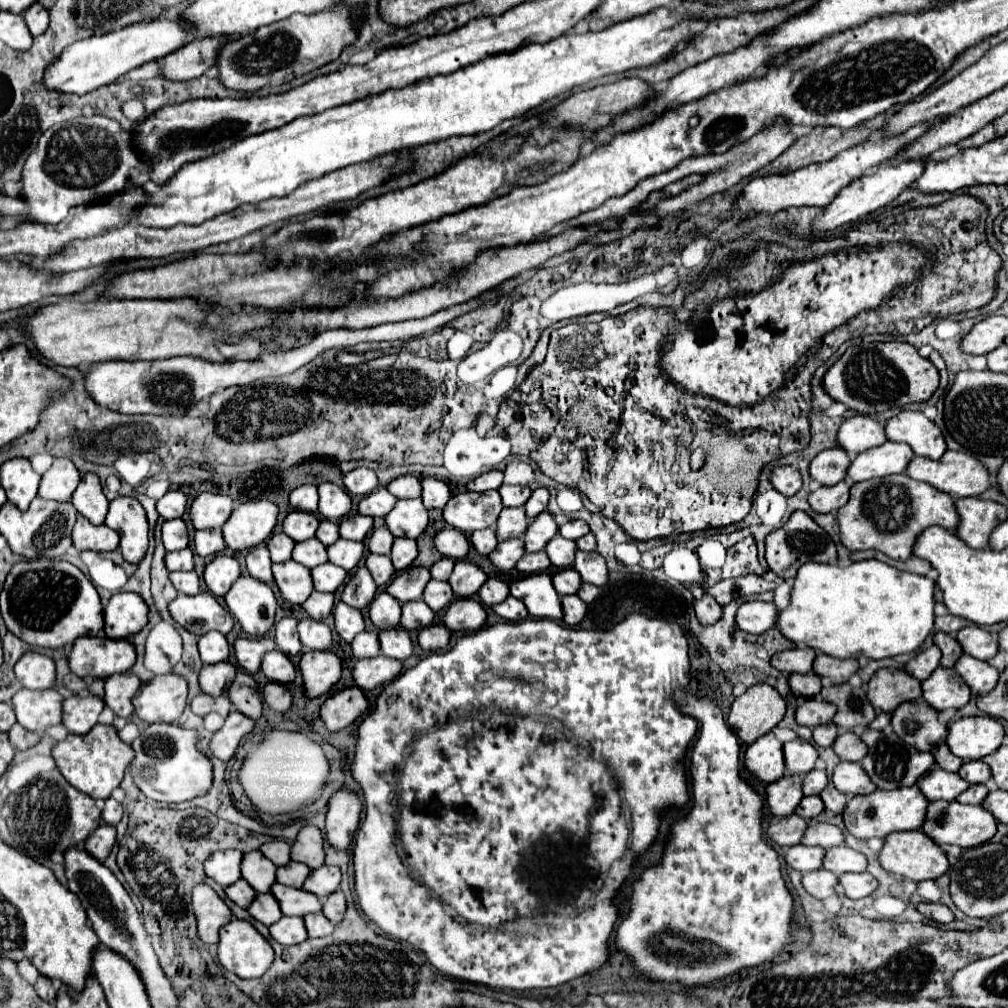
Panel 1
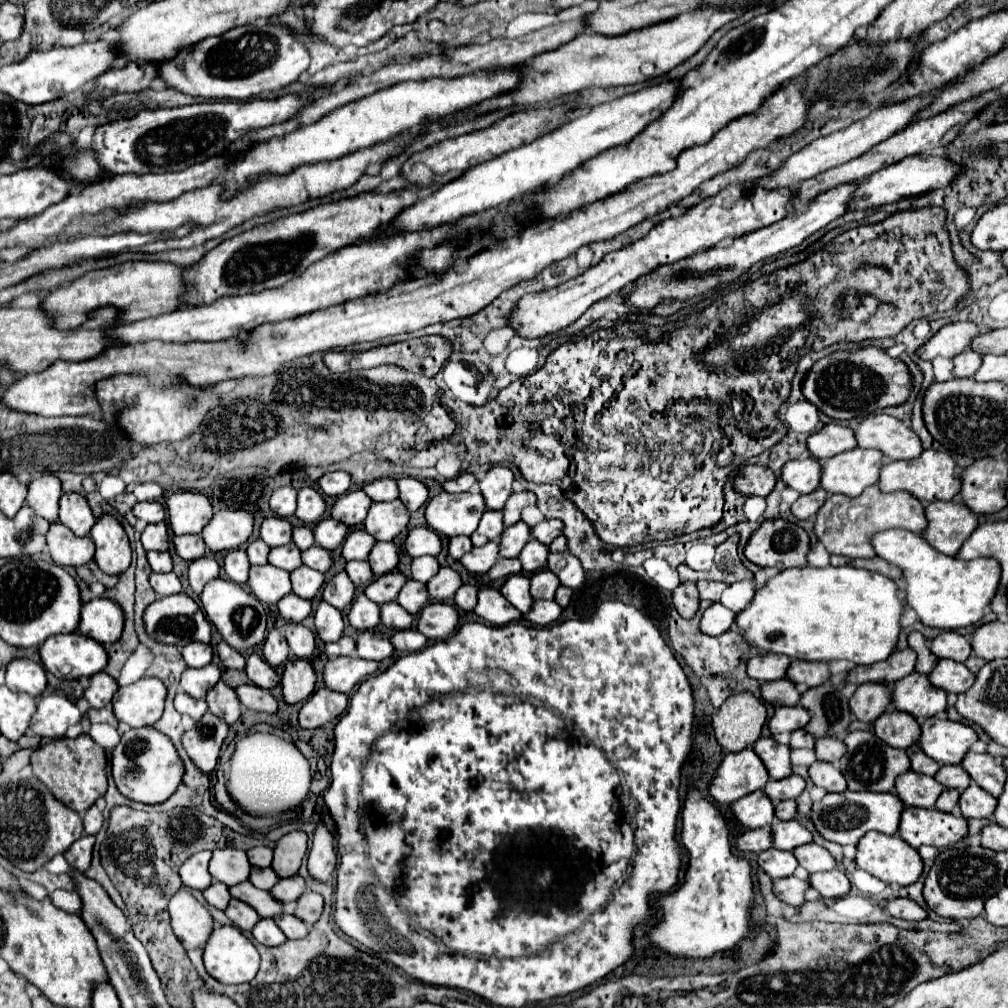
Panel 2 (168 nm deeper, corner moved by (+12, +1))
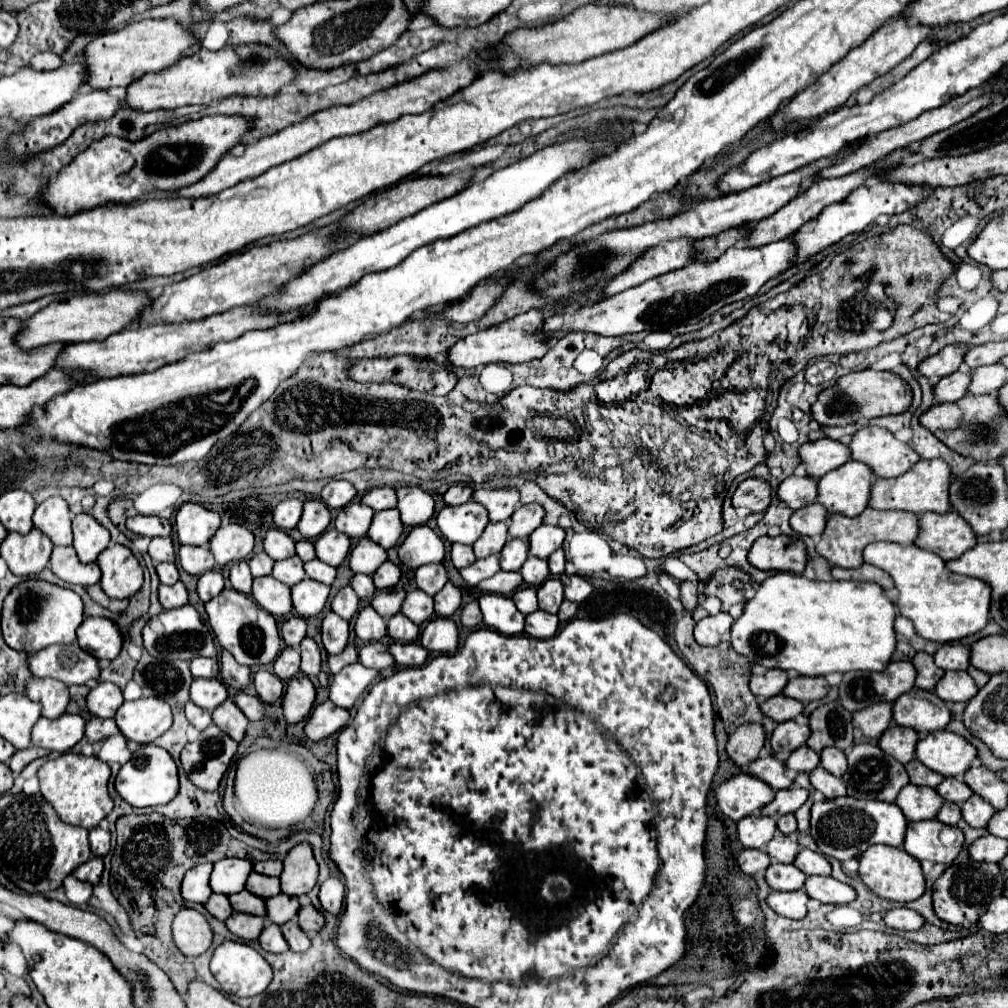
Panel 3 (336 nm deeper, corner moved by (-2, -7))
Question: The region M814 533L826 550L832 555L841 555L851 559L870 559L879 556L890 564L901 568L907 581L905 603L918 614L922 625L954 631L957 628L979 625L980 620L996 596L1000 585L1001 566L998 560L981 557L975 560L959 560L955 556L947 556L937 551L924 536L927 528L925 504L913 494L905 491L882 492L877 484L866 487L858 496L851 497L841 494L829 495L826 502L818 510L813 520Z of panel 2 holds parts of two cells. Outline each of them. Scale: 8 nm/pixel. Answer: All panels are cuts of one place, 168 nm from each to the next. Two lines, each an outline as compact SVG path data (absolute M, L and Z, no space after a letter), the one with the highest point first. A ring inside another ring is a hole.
M877 484L866 487L858 496L829 495L813 520L814 533L832 555L851 559L870 559L876 556L872 546L874 534L889 529L904 529L925 533L927 518L925 504L905 491L882 492Z
M904 529L884 530L874 534L872 546L877 556L901 568L907 581L905 603L915 610L925 626L954 631L971 624L979 625L1000 585L998 560L981 557L966 561L944 555L933 548L923 534Z

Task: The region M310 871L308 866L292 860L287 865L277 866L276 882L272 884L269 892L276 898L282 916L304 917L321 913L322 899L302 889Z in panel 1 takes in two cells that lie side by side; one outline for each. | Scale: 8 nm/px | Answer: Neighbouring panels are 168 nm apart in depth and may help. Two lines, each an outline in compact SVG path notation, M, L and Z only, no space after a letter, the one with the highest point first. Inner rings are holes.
M291 860L287 865L277 866L276 882L289 888L300 889L310 871L308 866Z
M275 882L269 892L276 898L282 916L304 917L312 913L321 913L322 899L312 896L312 893L307 893L302 888L289 888Z

